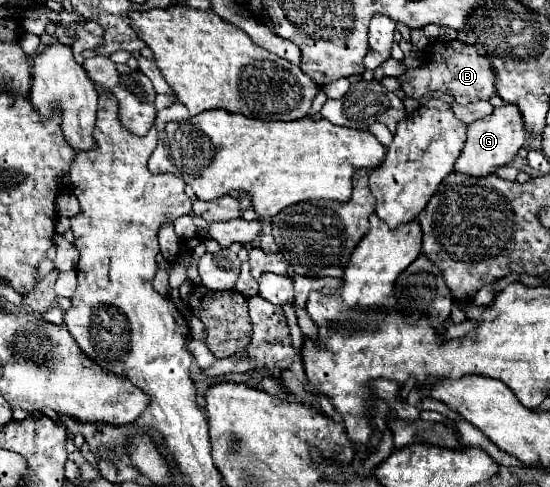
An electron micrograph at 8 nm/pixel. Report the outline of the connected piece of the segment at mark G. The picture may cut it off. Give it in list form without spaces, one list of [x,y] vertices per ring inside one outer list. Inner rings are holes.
[[[506,103],[502,107],[496,107],[496,111],[492,115],[470,123],[464,151],[458,157],[454,169],[462,171],[466,175],[474,175],[474,177],[490,175],[498,167],[508,165],[516,157],[516,153],[524,145],[524,141],[526,141],[526,127],[524,127],[522,113],[520,113],[520,109],[516,105]]]

